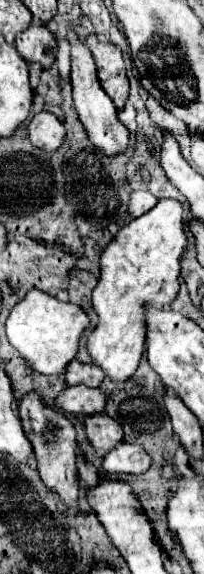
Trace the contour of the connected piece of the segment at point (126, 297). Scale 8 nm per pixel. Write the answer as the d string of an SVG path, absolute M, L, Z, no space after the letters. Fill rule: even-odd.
M164 198L160 200L150 212L146 212L140 218L134 218L130 224L126 224L112 244L106 246L106 252L102 252L100 258L100 280L92 292L92 308L98 314L98 324L88 336L86 350L92 358L92 364L98 366L112 382L124 384L134 376L138 362L144 352L144 340L146 340L146 326L142 324L142 304L150 302L158 308L170 306L170 302L176 298L178 288L180 288L180 260L182 254L188 246L188 236L184 232L184 222L182 222L184 208L178 200Z

